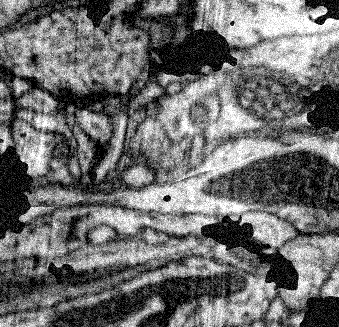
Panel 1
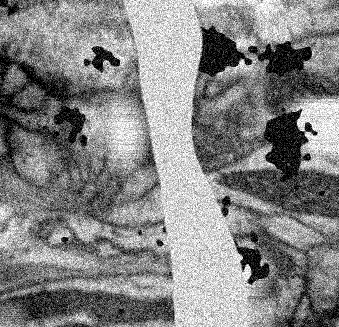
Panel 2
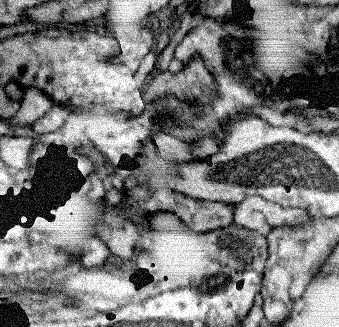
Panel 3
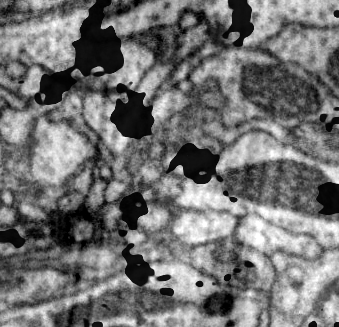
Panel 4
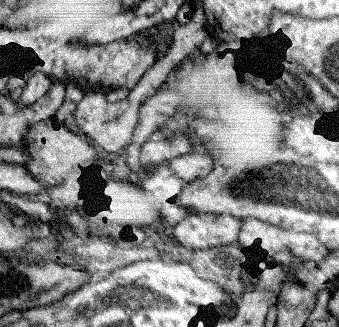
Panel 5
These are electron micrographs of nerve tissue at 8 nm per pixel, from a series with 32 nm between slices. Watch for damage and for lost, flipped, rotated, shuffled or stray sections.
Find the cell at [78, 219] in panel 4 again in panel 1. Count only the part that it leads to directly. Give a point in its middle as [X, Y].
[104, 234]

